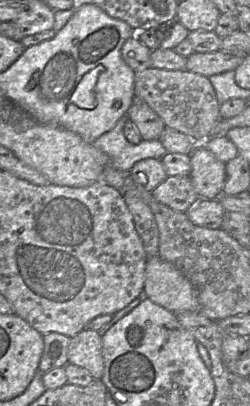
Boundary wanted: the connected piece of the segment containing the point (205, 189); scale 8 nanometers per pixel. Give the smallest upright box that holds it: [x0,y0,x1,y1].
[189,145,226,199]

